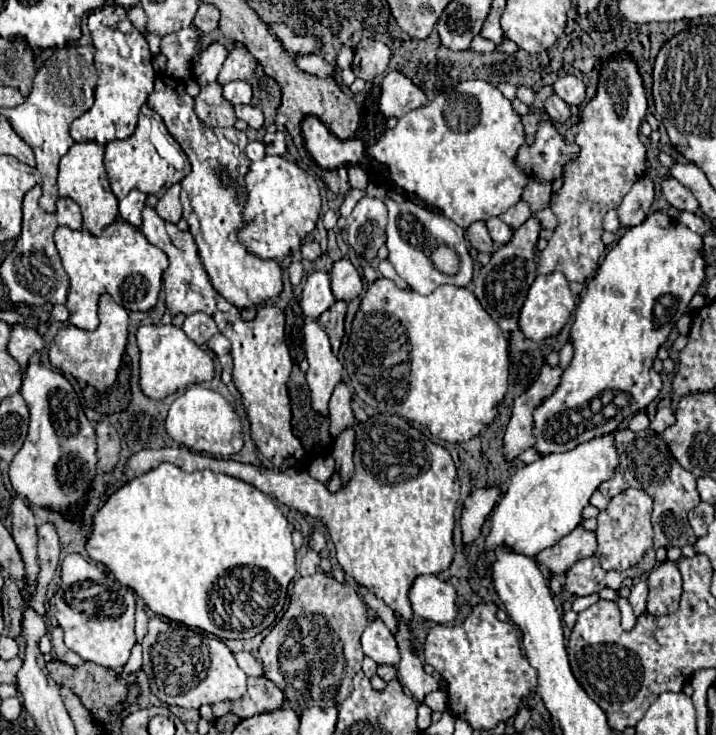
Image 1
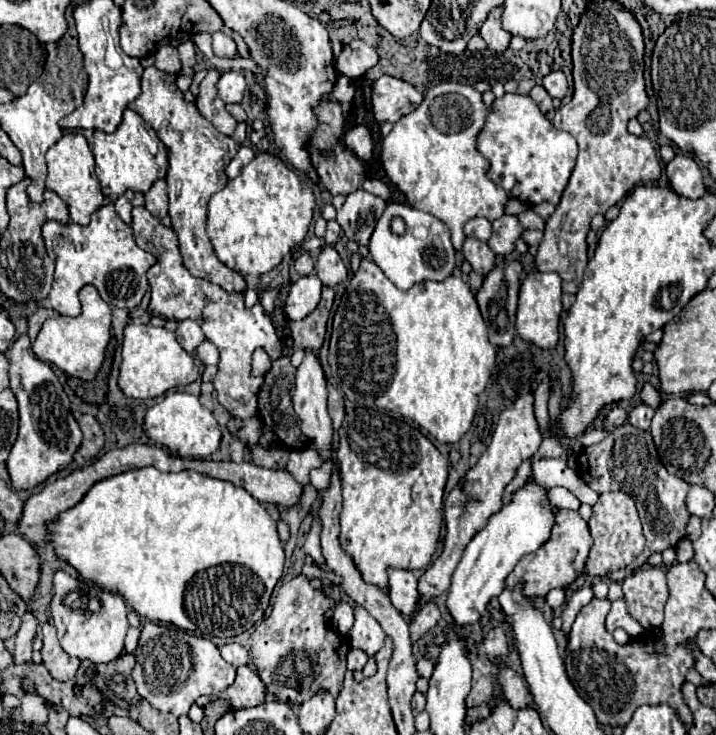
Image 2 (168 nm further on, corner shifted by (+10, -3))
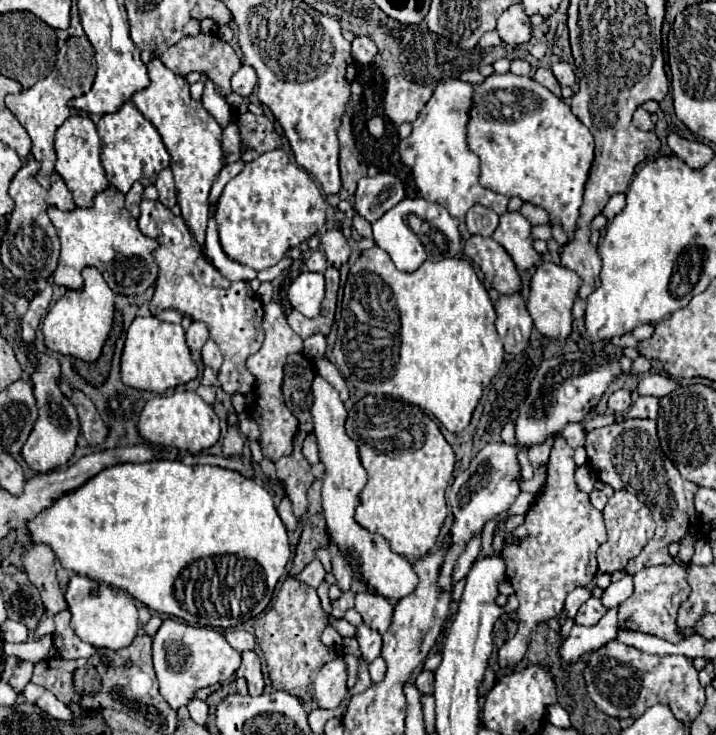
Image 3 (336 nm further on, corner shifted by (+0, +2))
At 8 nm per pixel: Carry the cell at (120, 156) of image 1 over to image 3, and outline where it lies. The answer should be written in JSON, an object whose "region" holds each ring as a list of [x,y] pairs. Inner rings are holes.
{"region":[[[124,102],[120,110],[112,114],[104,114],[98,122],[98,132],[102,138],[102,166],[106,170],[106,178],[112,186],[116,186],[120,192],[128,192],[134,182],[142,182],[144,186],[150,186],[156,182],[156,176],[160,170],[168,168],[170,154],[158,134],[158,130],[152,126],[150,120],[146,120],[132,102]]]}

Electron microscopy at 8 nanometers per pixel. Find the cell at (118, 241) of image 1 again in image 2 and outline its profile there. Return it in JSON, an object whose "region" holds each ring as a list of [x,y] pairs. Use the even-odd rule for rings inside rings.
{"region":[[[114,205],[100,207],[86,227],[46,221],[42,235],[46,241],[48,257],[56,263],[54,283],[48,295],[48,301],[56,313],[66,317],[80,315],[78,291],[84,285],[94,285],[98,291],[102,291],[104,301],[110,305],[116,305],[118,299],[122,299],[122,309],[134,309],[140,305],[148,289],[146,271],[156,263],[156,259],[134,243],[132,229],[122,223],[118,213],[114,211]]]}

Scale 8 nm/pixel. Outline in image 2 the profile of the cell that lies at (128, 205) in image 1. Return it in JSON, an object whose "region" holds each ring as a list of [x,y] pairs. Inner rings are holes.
{"region":[[[126,191],[122,197],[118,197],[116,201],[116,213],[120,215],[120,219],[130,225],[132,223],[132,217],[130,217],[130,211],[132,211],[132,199],[134,199],[134,193],[132,191]]]}

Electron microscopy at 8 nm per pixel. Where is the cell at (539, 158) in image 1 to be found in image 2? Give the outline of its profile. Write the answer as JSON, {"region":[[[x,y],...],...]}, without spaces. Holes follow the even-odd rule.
{"region":[[[506,93],[502,99],[496,99],[484,131],[478,137],[478,151],[490,161],[488,177],[504,187],[508,197],[516,197],[530,205],[542,201],[558,205],[578,155],[576,139],[556,129],[530,97],[518,93]]]}

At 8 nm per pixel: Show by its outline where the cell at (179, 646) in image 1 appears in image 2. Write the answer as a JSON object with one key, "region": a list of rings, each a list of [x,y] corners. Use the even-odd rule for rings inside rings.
{"region":[[[144,623],[138,649],[136,649],[136,665],[132,679],[136,681],[138,693],[150,701],[150,705],[164,713],[174,713],[176,717],[186,715],[190,705],[202,695],[216,695],[230,687],[236,677],[236,669],[228,665],[218,647],[204,639],[190,635],[174,625],[158,625]]]}

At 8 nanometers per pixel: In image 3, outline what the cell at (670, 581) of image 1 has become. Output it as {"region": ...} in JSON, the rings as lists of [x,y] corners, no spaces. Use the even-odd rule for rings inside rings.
{"region":[[[676,562],[670,566],[650,566],[634,576],[634,594],[618,606],[618,628],[654,634],[668,642],[682,642],[684,636],[676,624],[680,604],[688,598],[690,586],[686,580],[686,566]]]}

